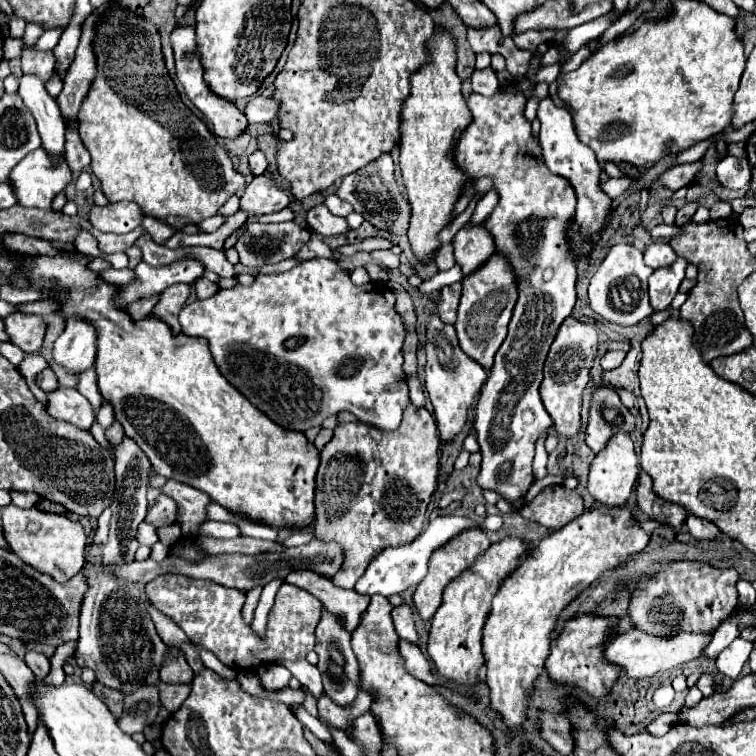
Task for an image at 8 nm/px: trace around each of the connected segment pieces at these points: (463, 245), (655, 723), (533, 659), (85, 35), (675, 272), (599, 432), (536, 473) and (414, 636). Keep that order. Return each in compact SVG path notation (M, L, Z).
M466 222L458 230L458 234L452 238L452 246L454 258L462 266L464 274L470 274L476 268L480 268L496 252L492 234L484 230L484 224L470 224L470 222Z
M676 713L661 714L647 726L647 730L652 735L660 737L670 730L671 726L677 722L677 718Z
M592 508L584 512L580 518L572 520L558 532L552 532L548 538L540 540L536 550L522 562L522 566L500 586L498 594L492 600L492 612L486 620L482 632L482 648L486 658L488 676L486 682L490 686L490 700L492 708L498 710L508 728L520 730L522 722L526 720L528 696L534 690L534 680L544 670L544 662L550 650L550 632L556 626L562 610L582 592L586 590L596 578L604 572L622 564L628 556L642 552L650 542L650 532L638 526L638 520L626 508Z
M94 26L82 30L80 44L78 44L78 50L76 50L76 58L74 58L74 62L72 62L68 74L66 74L64 88L62 88L60 96L56 98L66 126L70 122L78 120L80 104L86 98L88 88L90 88L90 84L96 76L96 58L94 58L94 52L92 52L92 36L94 36L92 30L94 30Z
M678 256L672 266L656 268L650 276L650 304L654 310L666 310L674 296L678 294L678 286L684 280L684 270L688 260Z
M596 388L590 398L586 444L592 452L600 452L616 432L632 432L634 416L620 402L614 388Z
M544 433L536 443L535 456L532 463L533 476L535 480L542 479L548 474L546 468L548 453L546 452L544 446L547 435L547 433Z
M402 604L402 606L396 606L394 612L392 612L392 618L394 618L394 624L396 624L396 632L400 638L408 640L410 644L416 644L418 646L418 632L416 632L416 626L414 626L414 616L412 616L412 608L408 604Z

